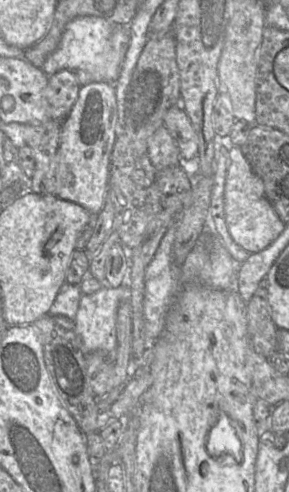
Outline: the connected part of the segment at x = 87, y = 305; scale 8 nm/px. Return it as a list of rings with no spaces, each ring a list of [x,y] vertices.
[[[120,285],[116,288],[103,286],[94,294],[82,295],[74,322],[76,337],[80,341],[80,349],[85,356],[91,352],[102,352],[104,356],[111,356],[115,359],[117,309],[125,300],[130,300],[128,285]]]

